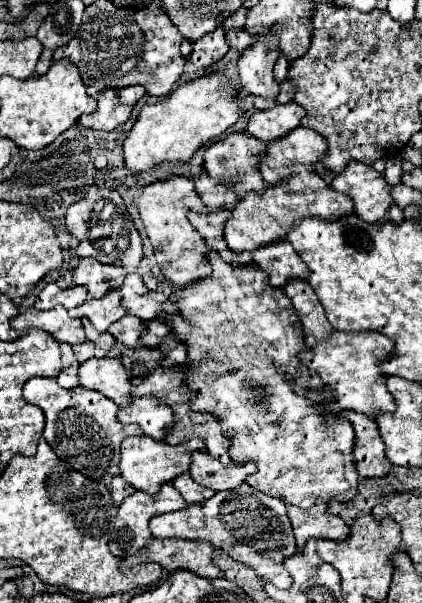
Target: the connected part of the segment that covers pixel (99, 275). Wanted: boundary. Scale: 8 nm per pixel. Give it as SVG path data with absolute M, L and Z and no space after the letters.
M80 258L78 268L72 272L74 284L84 284L90 298L102 298L108 290L120 288L126 276L126 268L114 264L102 264L94 258Z

